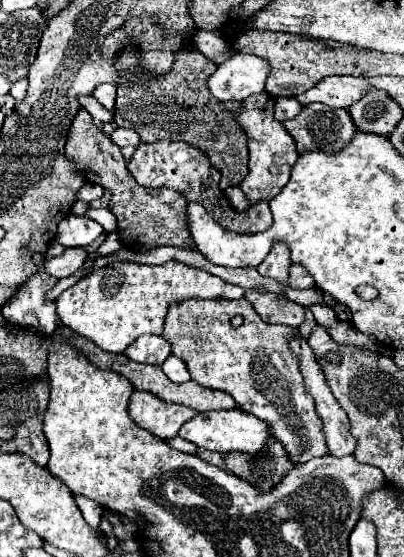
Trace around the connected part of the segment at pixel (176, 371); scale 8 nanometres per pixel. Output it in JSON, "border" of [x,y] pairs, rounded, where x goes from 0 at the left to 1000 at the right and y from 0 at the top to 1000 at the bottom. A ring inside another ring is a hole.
{"border":[[[428,636],[413,639],[413,646],[399,654],[399,661],[403,661],[408,675],[423,679],[433,689],[448,689],[448,686],[468,686],[473,682],[473,675],[463,668],[463,657],[438,639],[428,639]]]}

